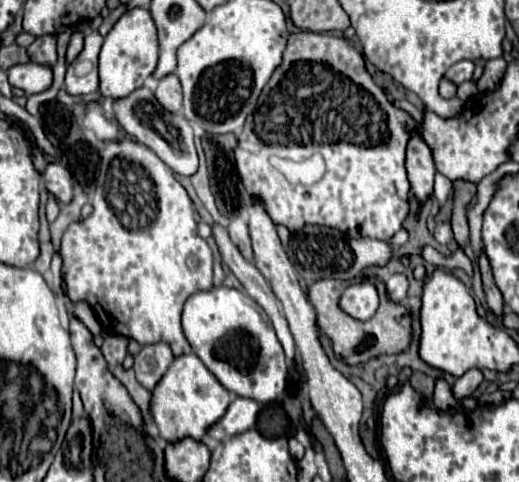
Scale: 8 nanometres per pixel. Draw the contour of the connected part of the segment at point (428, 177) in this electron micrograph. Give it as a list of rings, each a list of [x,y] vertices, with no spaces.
[[[420,131],[410,133],[410,141],[406,147],[406,169],[408,169],[408,179],[412,185],[412,193],[424,201],[432,197],[432,185],[434,185],[434,159],[432,151],[422,139]]]

